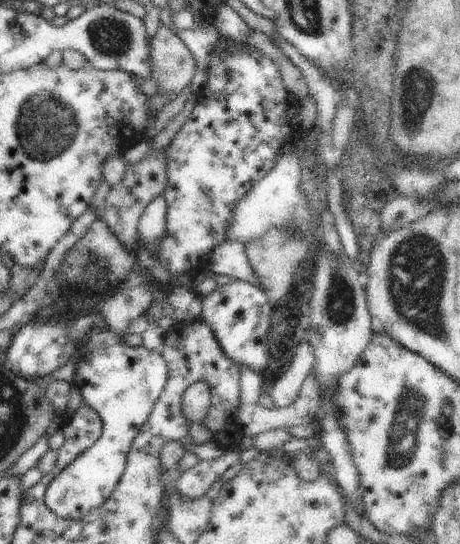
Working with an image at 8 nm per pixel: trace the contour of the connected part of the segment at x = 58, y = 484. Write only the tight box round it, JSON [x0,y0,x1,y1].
[44,330,169,520]

